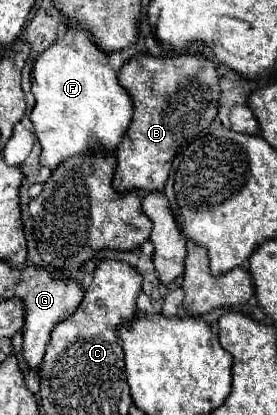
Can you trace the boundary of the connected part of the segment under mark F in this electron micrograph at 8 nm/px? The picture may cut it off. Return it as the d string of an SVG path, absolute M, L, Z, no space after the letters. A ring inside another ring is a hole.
M68 27L62 39L58 39L52 47L48 47L44 53L38 55L32 71L32 93L36 97L36 105L30 113L30 121L42 147L40 165L52 171L66 159L76 155L88 155L98 151L114 153L132 121L130 97L118 85L116 73L108 65L108 57L104 57L102 51L94 47L90 35L86 35L86 31L78 27Z

